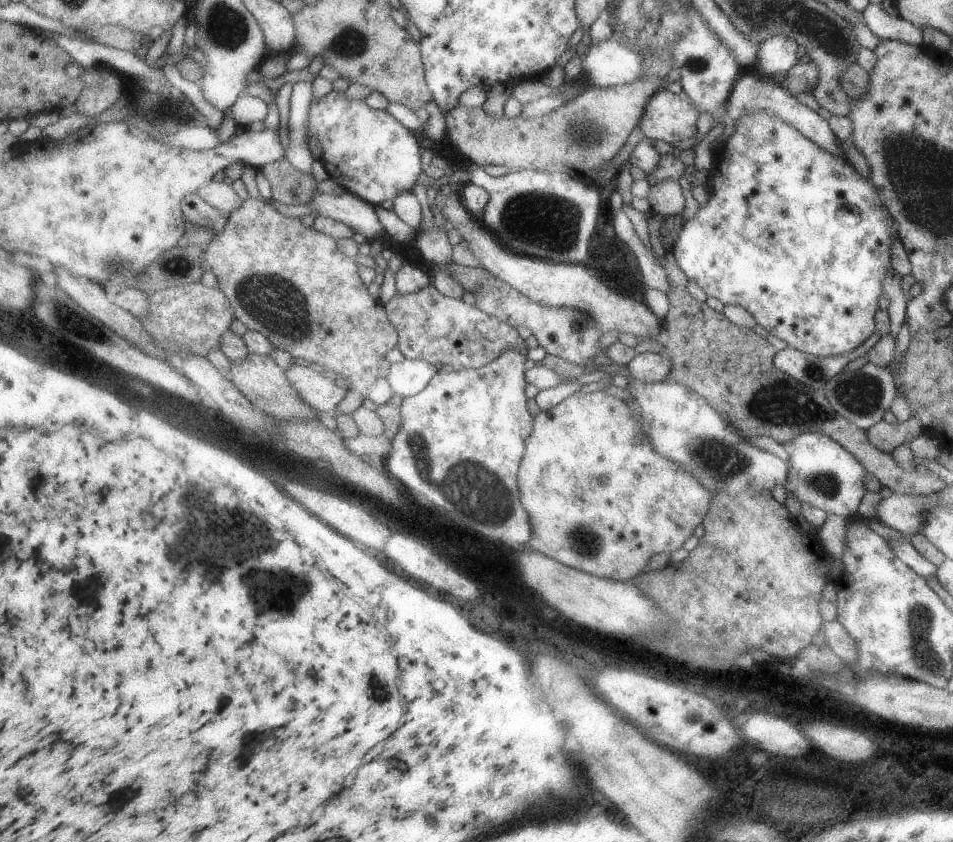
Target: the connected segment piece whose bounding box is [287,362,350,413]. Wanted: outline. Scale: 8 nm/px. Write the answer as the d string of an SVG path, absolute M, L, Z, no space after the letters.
M303 362L287 372L294 388L316 410L335 413L350 391L340 379L332 380L331 376L328 378L324 373L313 370L312 365Z

